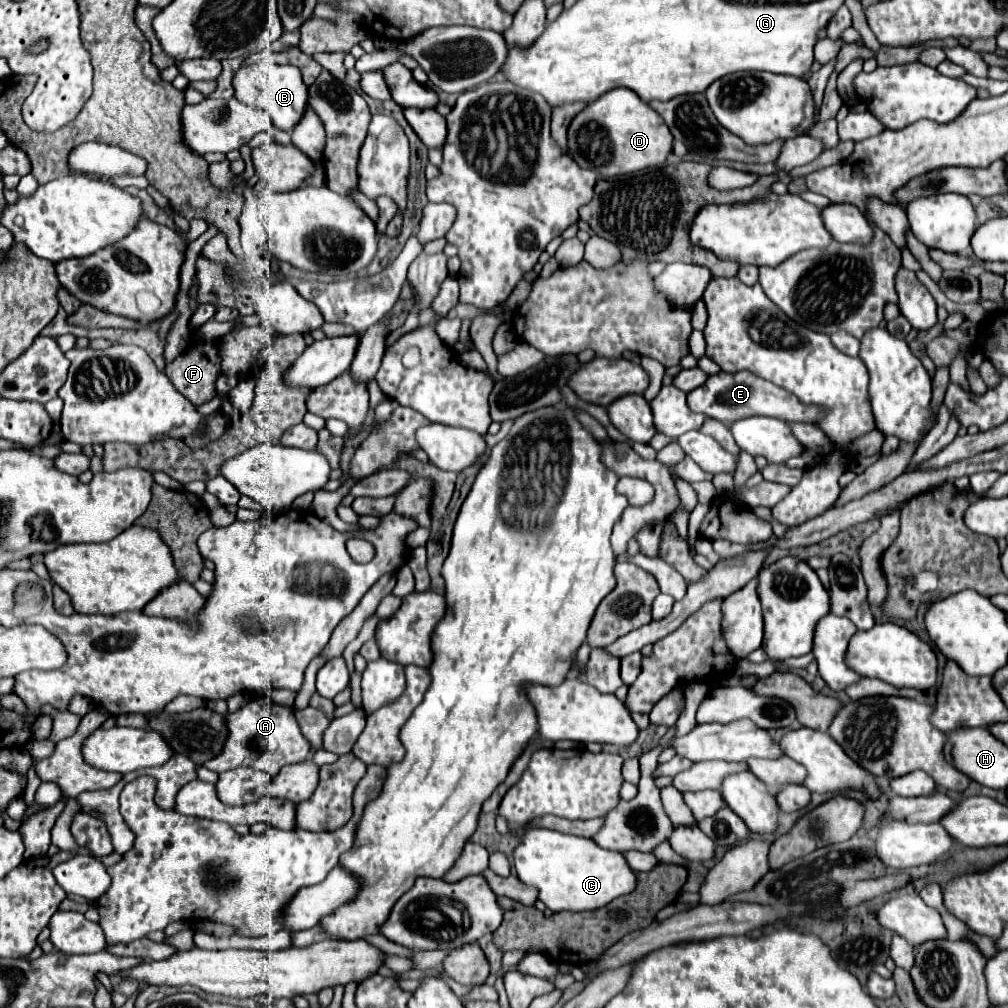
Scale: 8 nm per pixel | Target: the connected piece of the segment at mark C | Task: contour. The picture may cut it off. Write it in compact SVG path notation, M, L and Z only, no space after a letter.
M540 827L524 831L514 851L514 867L522 883L540 889L538 899L546 903L552 913L594 911L636 889L636 875L622 853L602 849L592 839Z

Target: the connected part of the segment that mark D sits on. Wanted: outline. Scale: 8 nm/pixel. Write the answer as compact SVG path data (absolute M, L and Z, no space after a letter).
M626 87L612 89L600 99L588 103L568 127L568 153L572 159L604 179L662 165L672 153L672 143L674 139L664 119Z

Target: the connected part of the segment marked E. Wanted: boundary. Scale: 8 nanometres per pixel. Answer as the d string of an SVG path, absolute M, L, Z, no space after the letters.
M720 371L716 375L710 375L704 385L688 393L688 407L696 413L704 413L706 417L718 419L724 425L732 425L734 421L746 417L774 417L788 423L816 423L826 415L824 407L804 405L782 387L772 385L770 381L760 379L750 371L738 371L738 373Z

